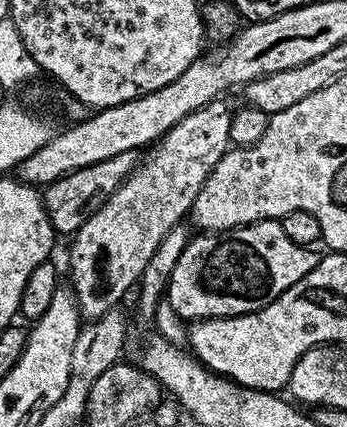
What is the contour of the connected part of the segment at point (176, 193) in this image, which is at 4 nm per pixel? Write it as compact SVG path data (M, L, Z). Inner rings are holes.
M218 97L208 103L203 108L199 108L195 112L191 112L181 119L170 129L165 136L159 138L158 141L153 143L151 148L146 150L146 153L140 158L140 161L136 164L134 171L119 185L117 191L109 197L109 199L103 204L93 216L78 229L78 231L72 236L71 241L73 241L69 249L69 282L72 293L75 296L75 302L78 304L78 309L80 313L80 318L82 320L95 320L100 318L101 315L107 314L109 310L116 308L127 292L134 290L136 288L137 282L140 275L145 271L145 267L149 267L149 259L153 259L153 251L157 251L157 247L161 245L161 239L165 239L165 235L174 227L174 225L180 224L184 218L188 216L193 207L193 203L197 195L200 193L200 188L202 187L205 179L211 173L212 168L217 165L221 160L227 150L230 148L230 137L231 137L231 114L233 112L232 106L229 107L228 103L225 101L226 98Z

